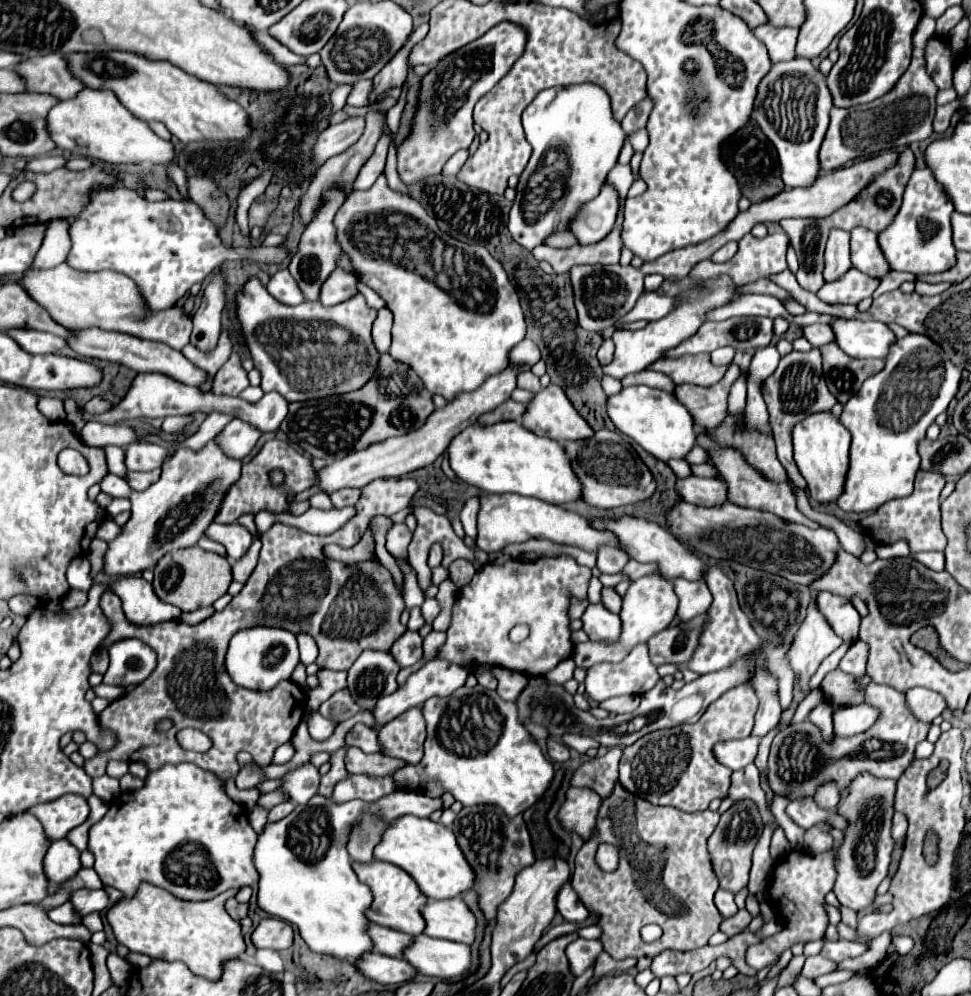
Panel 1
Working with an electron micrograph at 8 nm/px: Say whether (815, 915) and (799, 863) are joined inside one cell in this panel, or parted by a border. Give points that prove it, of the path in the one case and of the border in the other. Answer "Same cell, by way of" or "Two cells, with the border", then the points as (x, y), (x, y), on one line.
Same cell, by way of (810, 889)

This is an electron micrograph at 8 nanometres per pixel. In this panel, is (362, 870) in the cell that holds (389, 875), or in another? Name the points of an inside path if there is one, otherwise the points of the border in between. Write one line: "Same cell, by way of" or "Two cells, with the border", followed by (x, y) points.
Same cell, by way of (375, 875)

